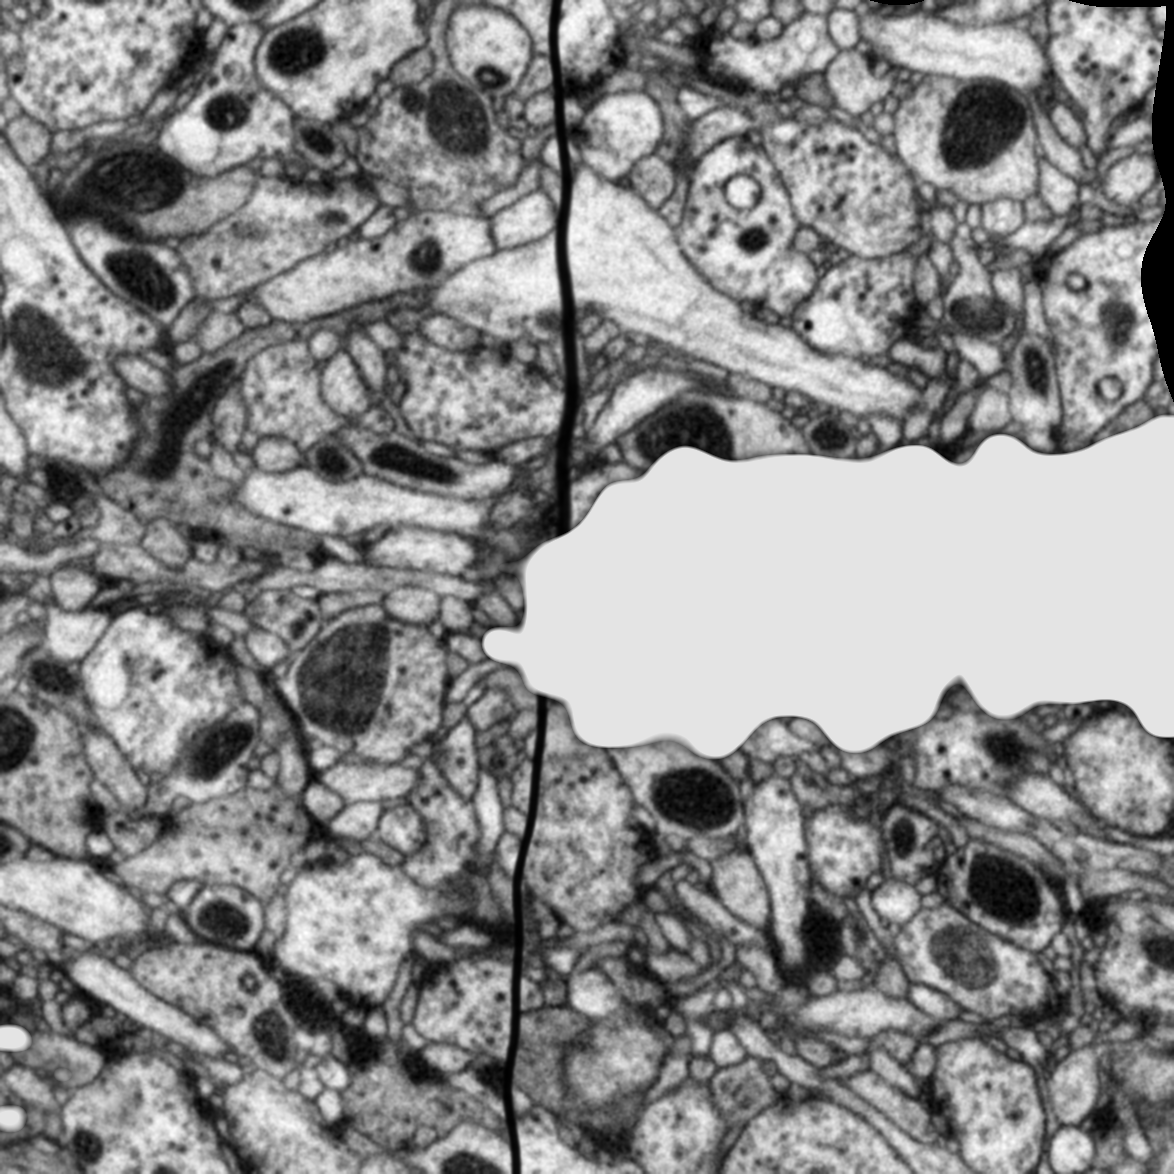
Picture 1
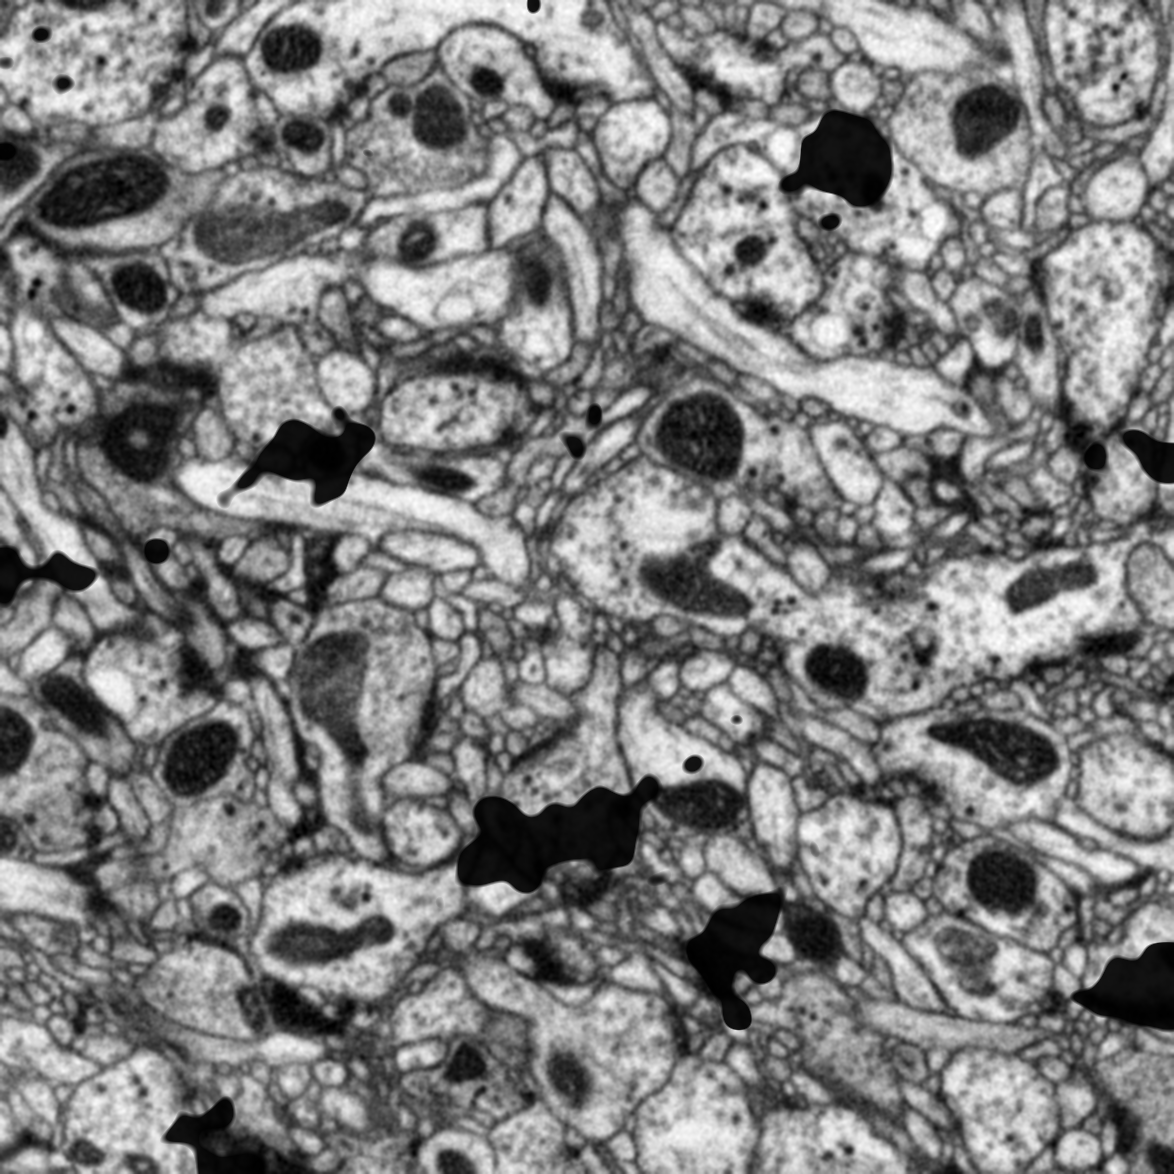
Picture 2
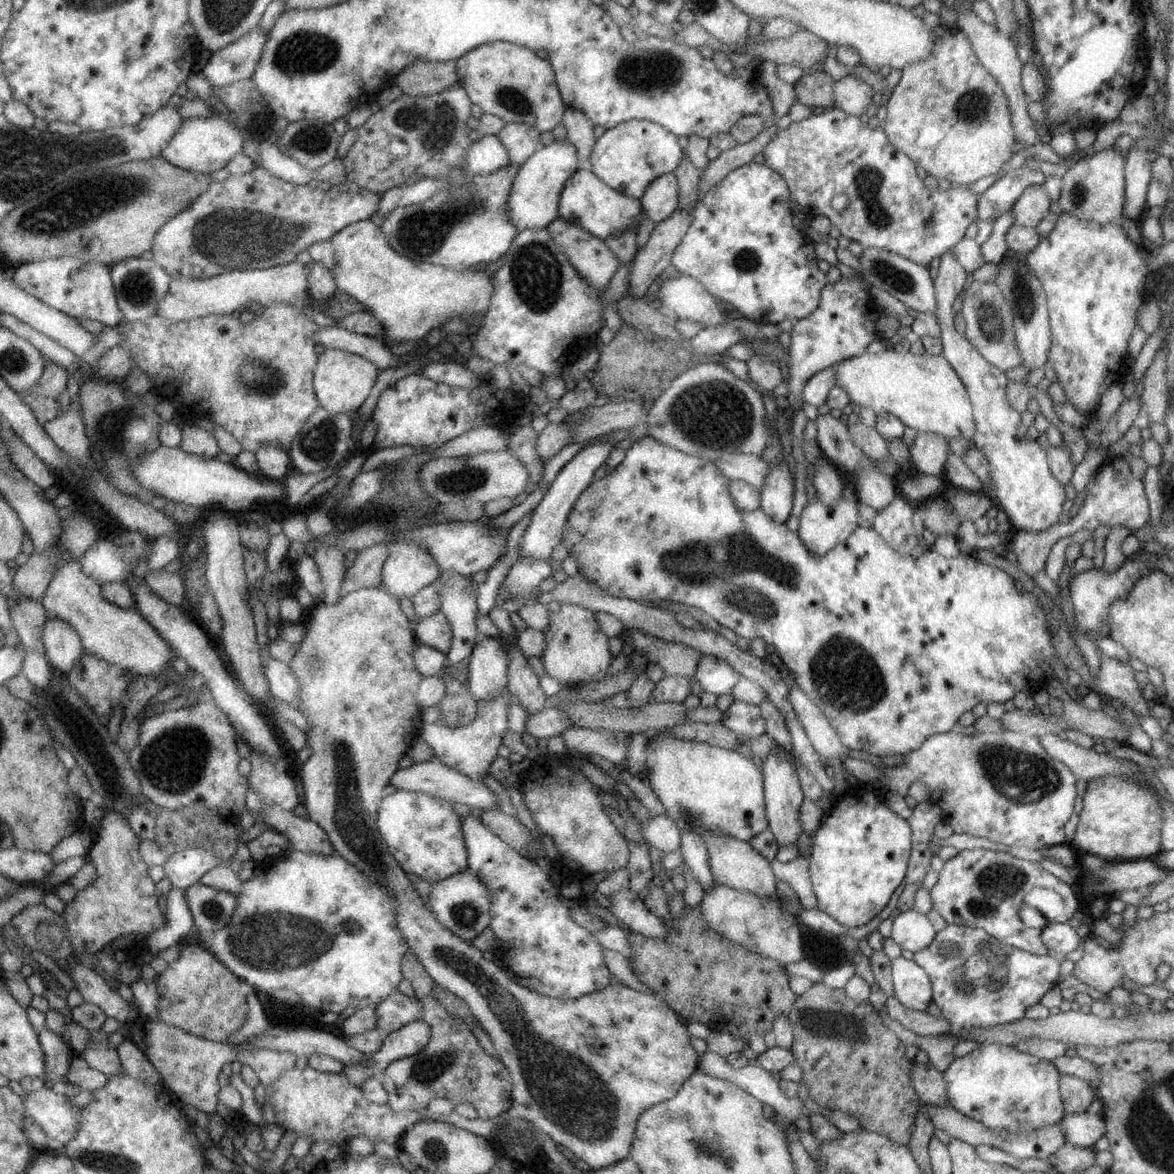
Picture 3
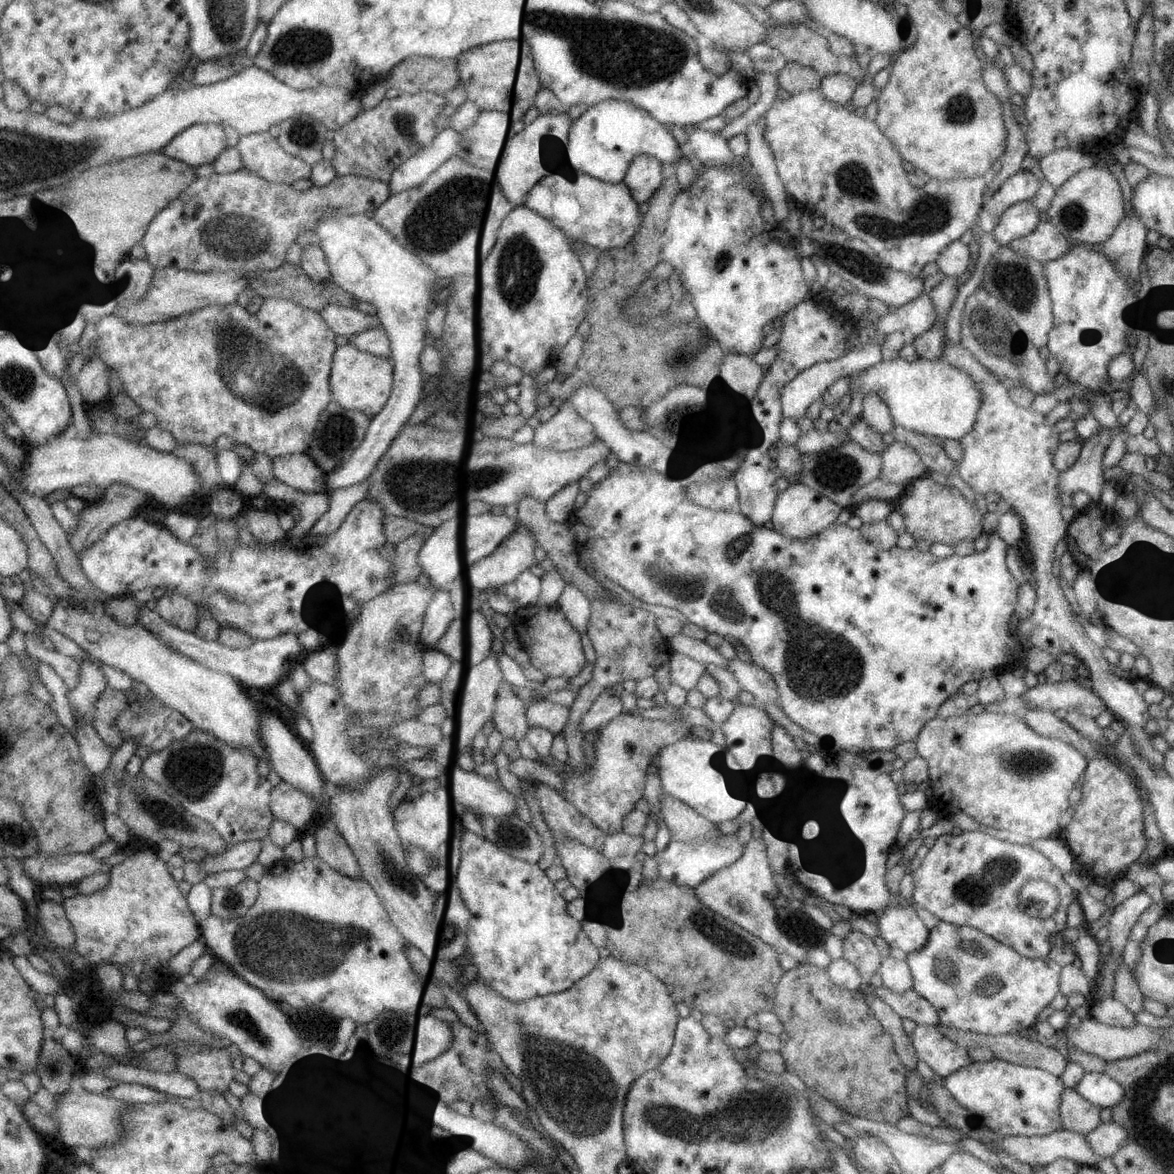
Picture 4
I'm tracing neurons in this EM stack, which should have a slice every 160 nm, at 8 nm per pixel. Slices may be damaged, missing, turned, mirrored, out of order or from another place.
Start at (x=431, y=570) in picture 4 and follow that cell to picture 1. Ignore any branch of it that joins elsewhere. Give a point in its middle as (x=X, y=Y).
(x=421, y=606)

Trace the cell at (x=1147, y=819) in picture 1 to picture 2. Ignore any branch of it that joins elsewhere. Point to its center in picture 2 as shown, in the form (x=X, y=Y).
(x=1132, y=788)

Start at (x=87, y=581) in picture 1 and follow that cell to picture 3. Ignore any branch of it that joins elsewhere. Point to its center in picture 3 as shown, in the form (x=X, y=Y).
(x=65, y=644)

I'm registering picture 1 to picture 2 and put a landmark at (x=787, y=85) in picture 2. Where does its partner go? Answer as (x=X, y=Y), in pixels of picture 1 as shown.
(x=781, y=85)

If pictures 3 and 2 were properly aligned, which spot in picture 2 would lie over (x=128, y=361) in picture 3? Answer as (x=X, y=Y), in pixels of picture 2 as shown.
(x=124, y=363)

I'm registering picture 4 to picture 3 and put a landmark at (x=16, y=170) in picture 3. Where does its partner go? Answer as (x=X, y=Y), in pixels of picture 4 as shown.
(x=15, y=167)

